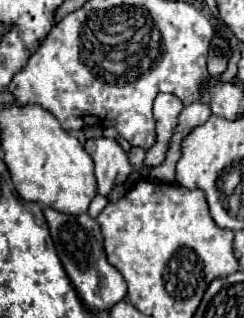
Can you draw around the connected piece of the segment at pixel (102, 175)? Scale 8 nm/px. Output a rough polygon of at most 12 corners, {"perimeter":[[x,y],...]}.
{"perimeter":[[87,139],[97,193],[107,197],[129,177],[131,165],[117,141]]}

